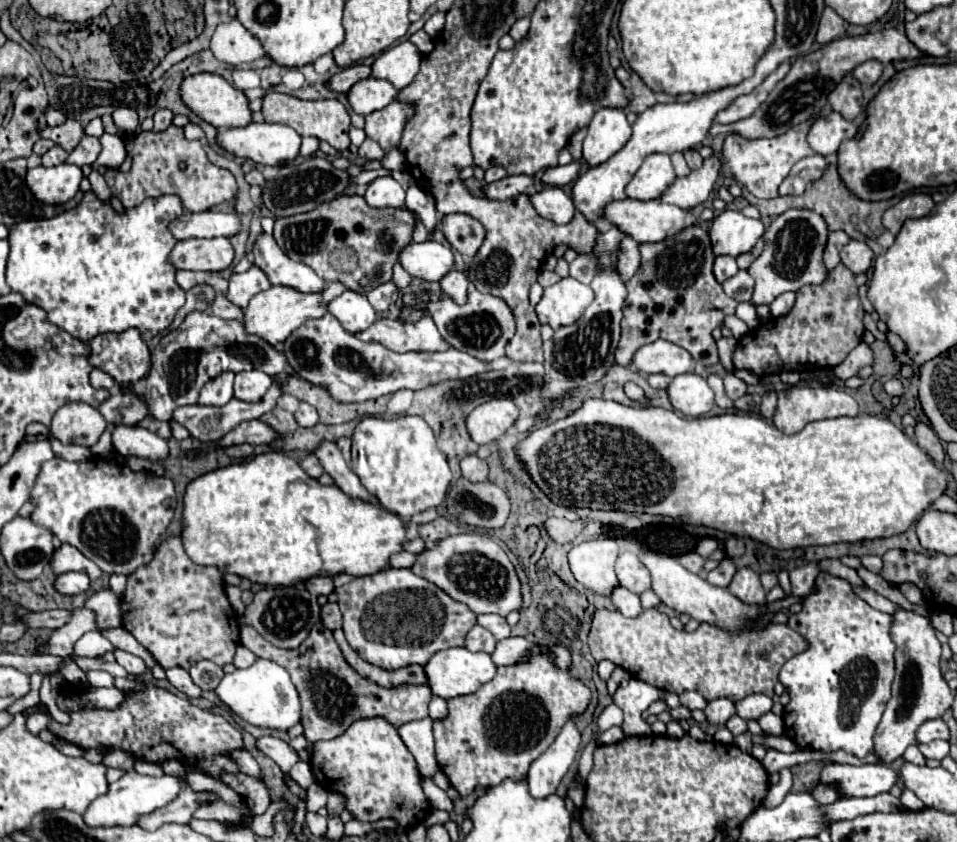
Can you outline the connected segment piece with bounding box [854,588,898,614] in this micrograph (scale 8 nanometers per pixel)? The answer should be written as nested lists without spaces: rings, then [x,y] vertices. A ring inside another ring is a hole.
[[[854,588],[856,590],[856,594],[862,598],[862,600],[866,600],[872,608],[876,608],[876,610],[880,610],[880,612],[894,612],[898,606],[894,604],[894,602],[890,602],[890,600],[886,600],[884,596],[880,596],[880,594],[876,594],[874,590],[870,590],[870,588]]]

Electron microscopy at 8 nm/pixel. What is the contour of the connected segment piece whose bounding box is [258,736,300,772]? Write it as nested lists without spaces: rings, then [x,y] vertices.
[[[274,736],[258,738],[258,748],[266,756],[270,756],[282,768],[282,772],[288,772],[296,762],[300,762],[298,752],[288,742],[284,742],[280,738],[274,738]]]

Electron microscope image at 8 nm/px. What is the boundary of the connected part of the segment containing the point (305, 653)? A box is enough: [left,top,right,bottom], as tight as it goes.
[240,622,432,740]

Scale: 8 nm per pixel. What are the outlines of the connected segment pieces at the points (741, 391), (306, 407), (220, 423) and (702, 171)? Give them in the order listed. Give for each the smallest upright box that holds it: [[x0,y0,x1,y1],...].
[[724,372,746,400],[294,402,318,428],[174,382,282,444],[660,154,722,208]]

